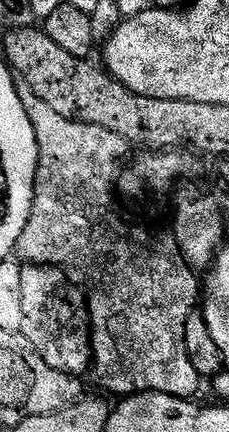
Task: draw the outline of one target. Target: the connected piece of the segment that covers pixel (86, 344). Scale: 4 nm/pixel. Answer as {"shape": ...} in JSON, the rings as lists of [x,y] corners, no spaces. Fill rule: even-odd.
{"shape":[[[25,265],[19,281],[21,335],[39,353],[51,369],[64,375],[84,376],[93,358],[89,309],[84,291],[65,276],[58,267]]]}

